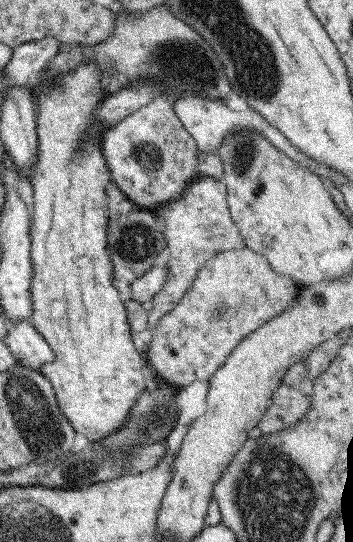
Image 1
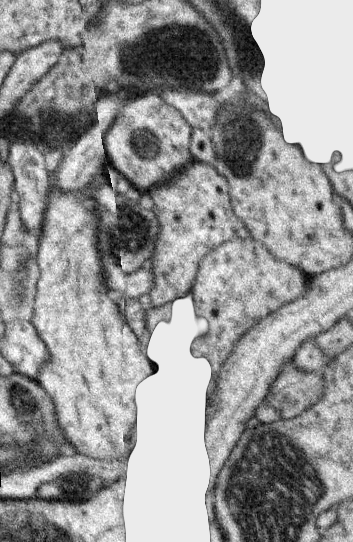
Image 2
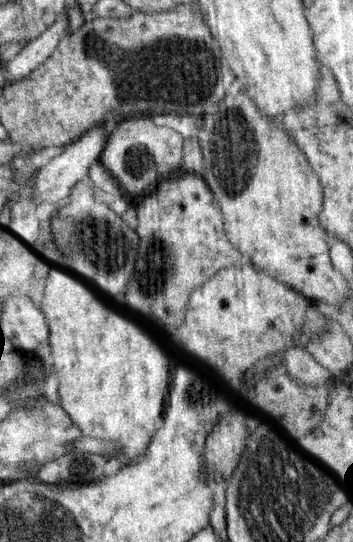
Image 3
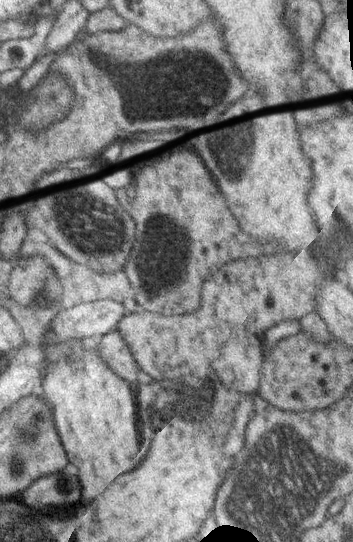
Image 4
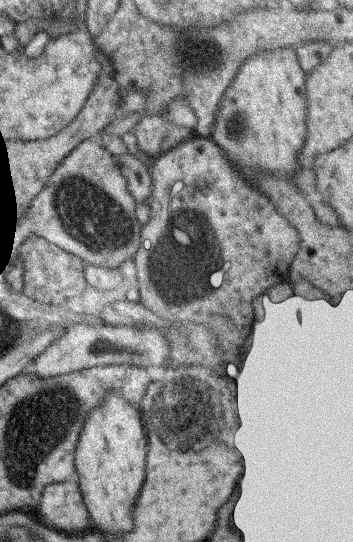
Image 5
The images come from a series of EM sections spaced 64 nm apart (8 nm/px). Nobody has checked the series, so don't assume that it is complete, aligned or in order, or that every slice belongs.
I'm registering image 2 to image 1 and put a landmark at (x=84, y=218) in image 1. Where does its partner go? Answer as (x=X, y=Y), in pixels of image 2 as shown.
(x=85, y=228)

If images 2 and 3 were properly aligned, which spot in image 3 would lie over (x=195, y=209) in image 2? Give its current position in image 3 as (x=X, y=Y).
(x=184, y=234)

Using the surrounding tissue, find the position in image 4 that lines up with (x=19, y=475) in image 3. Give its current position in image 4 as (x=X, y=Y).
(x=2, y=489)

